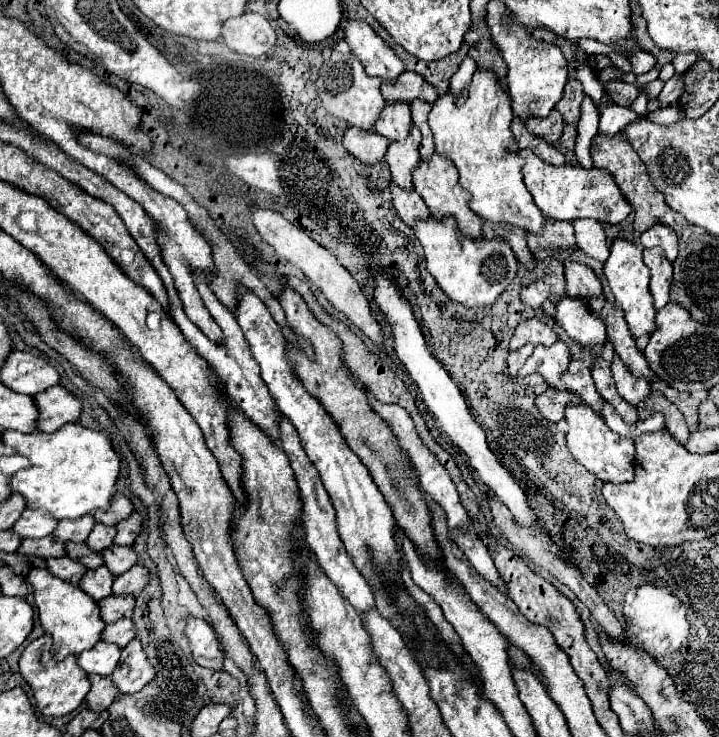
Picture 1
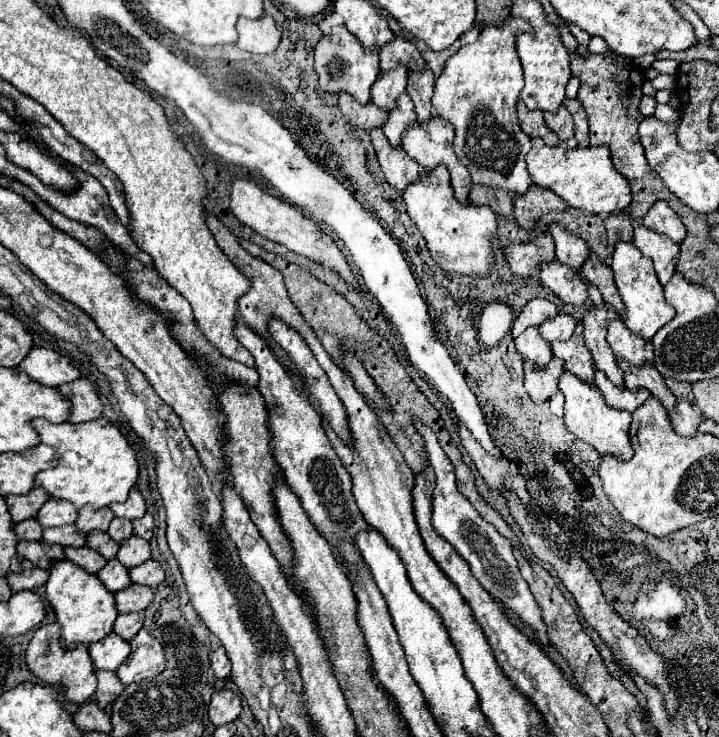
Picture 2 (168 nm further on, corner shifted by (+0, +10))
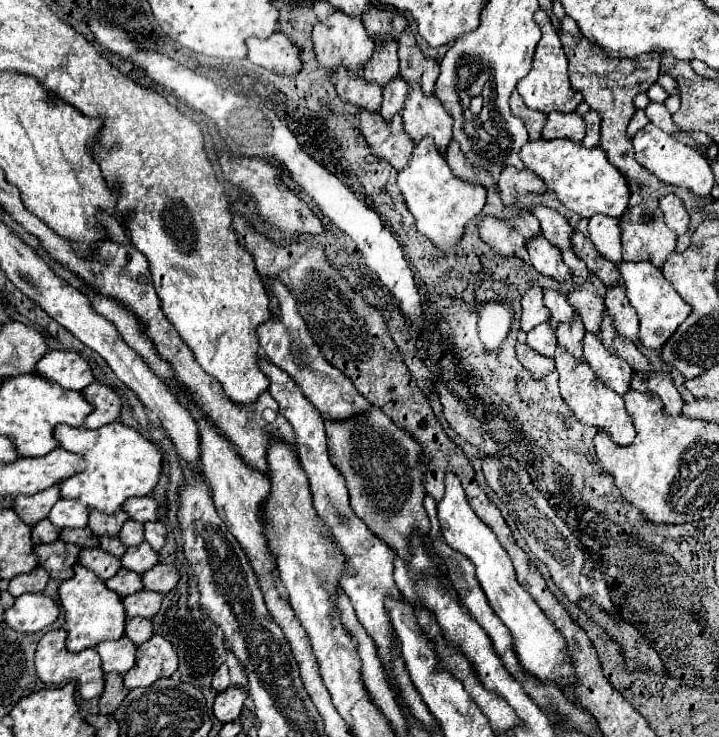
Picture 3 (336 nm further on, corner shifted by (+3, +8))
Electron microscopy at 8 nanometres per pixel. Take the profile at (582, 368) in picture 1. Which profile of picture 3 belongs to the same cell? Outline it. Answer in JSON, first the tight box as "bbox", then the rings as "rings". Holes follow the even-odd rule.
{"bbox":[556,316,584,360],"rings":[[[574,316],[570,324],[560,324],[556,328],[558,346],[564,346],[574,358],[582,360],[582,340],[584,340],[584,326],[580,324],[580,318]]]}

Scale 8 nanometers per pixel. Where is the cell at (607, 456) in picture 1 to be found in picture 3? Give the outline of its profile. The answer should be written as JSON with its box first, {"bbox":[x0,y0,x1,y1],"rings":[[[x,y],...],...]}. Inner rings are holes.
{"bbox":[554,346,634,446],"rings":[[[562,346],[556,350],[556,356],[554,356],[554,362],[556,362],[556,370],[560,374],[560,380],[558,380],[558,386],[560,386],[560,394],[564,398],[564,402],[568,404],[568,408],[572,410],[574,418],[580,420],[582,424],[588,424],[588,426],[594,426],[598,430],[604,430],[606,434],[610,434],[610,438],[618,444],[618,446],[628,446],[632,444],[634,440],[634,426],[632,426],[632,420],[630,420],[630,414],[624,406],[624,400],[622,396],[618,396],[616,392],[608,390],[598,378],[596,374],[590,370],[590,366],[584,362],[584,360],[576,360],[572,358]]]}

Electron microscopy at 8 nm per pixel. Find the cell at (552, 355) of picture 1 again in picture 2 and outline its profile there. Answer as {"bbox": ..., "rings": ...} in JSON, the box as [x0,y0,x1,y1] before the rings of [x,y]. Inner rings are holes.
{"bbox":[541,312,577,342],"rings":[[[559,312],[553,320],[547,320],[541,324],[541,334],[547,342],[567,340],[575,332],[575,326],[577,326],[577,320],[571,314]]]}

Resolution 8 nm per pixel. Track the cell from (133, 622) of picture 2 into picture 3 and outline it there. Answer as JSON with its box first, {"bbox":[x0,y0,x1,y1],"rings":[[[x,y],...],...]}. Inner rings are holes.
{"bbox":[124,618,152,644],"rings":[[[130,618],[126,620],[126,628],[124,634],[134,642],[134,644],[142,644],[152,636],[152,624],[148,618]]]}

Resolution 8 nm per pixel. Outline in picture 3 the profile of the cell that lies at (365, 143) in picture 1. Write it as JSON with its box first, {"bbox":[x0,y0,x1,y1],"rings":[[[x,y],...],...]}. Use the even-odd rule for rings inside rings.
{"bbox":[336,70,382,112],"rings":[[[348,70],[336,72],[336,92],[342,98],[342,102],[352,102],[360,110],[378,112],[382,102],[382,88],[378,84],[370,84],[362,78],[352,76]]]}

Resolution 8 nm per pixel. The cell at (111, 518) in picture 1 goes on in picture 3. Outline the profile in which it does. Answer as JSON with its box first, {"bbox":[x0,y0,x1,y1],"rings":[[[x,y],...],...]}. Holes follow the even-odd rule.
{"bbox":[122,496,158,522],"rings":[[[140,496],[140,498],[130,498],[124,502],[122,510],[128,514],[128,518],[136,522],[148,522],[148,520],[158,520],[156,514],[156,502],[150,496]]]}

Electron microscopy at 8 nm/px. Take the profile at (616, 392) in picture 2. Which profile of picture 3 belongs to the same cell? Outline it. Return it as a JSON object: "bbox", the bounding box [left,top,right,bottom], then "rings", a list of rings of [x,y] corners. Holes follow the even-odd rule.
{"bbox":[584,334,634,396],"rings":[[[594,334],[584,336],[584,360],[592,366],[604,386],[610,386],[610,390],[616,390],[616,394],[626,396],[630,390],[630,378],[634,374],[632,368],[622,358],[608,354],[600,338]]]}

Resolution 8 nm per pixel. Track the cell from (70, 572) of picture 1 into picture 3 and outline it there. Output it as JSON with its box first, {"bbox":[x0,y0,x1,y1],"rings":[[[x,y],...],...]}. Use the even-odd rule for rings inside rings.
{"bbox":[78,548,122,580],"rings":[[[82,548],[78,562],[82,566],[86,566],[88,570],[92,570],[100,580],[112,578],[118,572],[118,568],[122,566],[118,558],[114,558],[112,554],[104,552],[100,548]]]}

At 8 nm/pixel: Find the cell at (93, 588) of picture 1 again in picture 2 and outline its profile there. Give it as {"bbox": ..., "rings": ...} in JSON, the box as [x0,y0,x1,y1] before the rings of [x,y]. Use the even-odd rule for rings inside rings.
{"bbox":[97,560,133,592],"rings":[[[109,560],[107,568],[103,568],[103,572],[99,572],[97,576],[105,584],[105,588],[111,590],[111,592],[125,590],[125,588],[129,588],[133,584],[129,580],[129,570],[125,566],[121,566],[119,560]]]}

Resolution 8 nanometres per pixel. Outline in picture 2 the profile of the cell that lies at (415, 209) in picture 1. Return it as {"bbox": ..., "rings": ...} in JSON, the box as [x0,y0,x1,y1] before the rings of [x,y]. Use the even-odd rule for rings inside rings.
{"bbox":[369,128,419,192],"rings":[[[373,128],[369,132],[371,136],[371,144],[377,152],[377,158],[379,158],[379,164],[381,164],[381,170],[387,178],[387,182],[403,192],[407,188],[407,184],[411,184],[411,180],[415,180],[415,176],[419,174],[419,164],[415,160],[411,160],[407,156],[407,152],[403,152],[403,148],[395,148],[389,144],[389,140],[383,136],[381,128]]]}

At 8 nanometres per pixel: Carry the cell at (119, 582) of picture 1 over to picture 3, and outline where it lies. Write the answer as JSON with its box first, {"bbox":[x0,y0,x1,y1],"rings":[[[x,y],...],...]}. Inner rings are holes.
{"bbox":[142,564,178,594],"rings":[[[158,564],[142,574],[142,584],[146,590],[154,590],[160,594],[170,592],[178,582],[178,570],[170,564]]]}

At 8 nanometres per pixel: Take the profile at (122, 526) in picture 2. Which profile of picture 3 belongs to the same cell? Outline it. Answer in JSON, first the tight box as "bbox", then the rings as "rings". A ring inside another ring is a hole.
{"bbox":[116,520,144,546],"rings":[[[126,520],[116,538],[120,538],[120,542],[124,542],[124,546],[136,546],[136,544],[140,544],[144,540],[144,528],[142,528],[140,522]]]}

